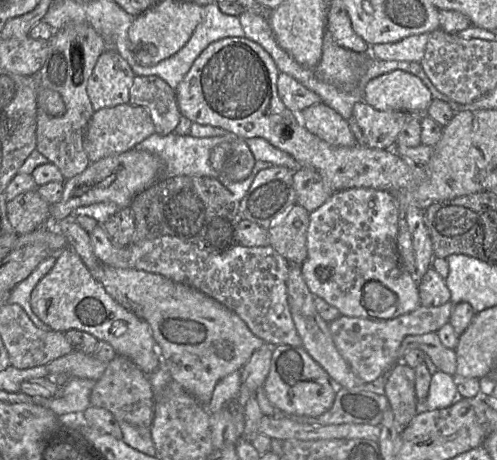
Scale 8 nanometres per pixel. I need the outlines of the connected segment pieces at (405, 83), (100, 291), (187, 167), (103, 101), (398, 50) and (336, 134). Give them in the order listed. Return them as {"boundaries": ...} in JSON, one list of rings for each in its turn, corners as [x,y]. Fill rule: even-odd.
{"boundaries":[[[[398,69],[369,80],[363,90],[363,101],[380,111],[426,113],[432,100],[430,90],[418,77]]],[[[73,249],[54,254],[55,265],[31,293],[30,304],[36,316],[53,331],[87,332],[110,344],[118,356],[131,360],[145,375],[153,373],[161,365],[161,357],[147,321],[116,302]]],[[[154,132],[138,143],[133,149],[144,150],[159,157],[163,162],[163,177],[190,175],[217,178],[233,196],[240,201],[247,193],[257,173],[262,169],[272,167],[273,165],[269,162],[257,160],[250,175],[242,181],[232,181],[227,178],[225,175],[225,168],[222,172],[217,172],[213,169],[209,161],[211,150],[218,144],[232,142],[235,138],[239,137],[234,134],[215,137],[193,137],[190,135],[179,135],[175,132],[167,135],[160,135],[157,132]]],[[[113,48],[100,55],[87,84],[93,109],[129,103],[130,88],[136,74],[128,62]]],[[[430,33],[403,38],[398,42],[370,46],[370,54],[375,59],[385,61],[411,61],[420,64],[423,59]]],[[[321,102],[299,113],[305,128],[334,146],[353,146],[355,138],[344,120],[334,109]]]]}

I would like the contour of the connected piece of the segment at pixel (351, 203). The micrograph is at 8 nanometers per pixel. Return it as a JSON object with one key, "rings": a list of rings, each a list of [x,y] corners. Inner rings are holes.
{"rings":[[[350,188],[334,192],[327,201],[325,201],[321,206],[319,206],[314,211],[310,212],[309,215],[309,226],[307,230],[307,256],[304,262],[301,264],[302,274],[309,290],[315,296],[322,298],[330,305],[336,307],[343,316],[358,317],[368,320],[380,321],[394,319],[400,315],[404,315],[414,311],[420,305],[419,284],[416,276],[403,270],[400,265],[399,255],[397,251],[397,236],[399,233],[399,229],[400,229],[400,211],[393,193],[373,188]],[[323,268],[330,270],[331,274],[329,277],[324,276],[324,272],[322,271]],[[369,281],[378,281],[387,288],[389,288],[391,291],[393,291],[397,296],[396,303],[388,310],[383,312],[375,312],[368,310],[363,304],[363,293],[364,286]]]}

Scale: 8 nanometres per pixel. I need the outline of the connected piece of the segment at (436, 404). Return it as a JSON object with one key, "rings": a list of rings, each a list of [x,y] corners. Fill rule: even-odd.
{"rings":[[[439,370],[432,374],[424,402],[425,410],[446,408],[460,399],[462,397],[459,395],[454,376]]]}

